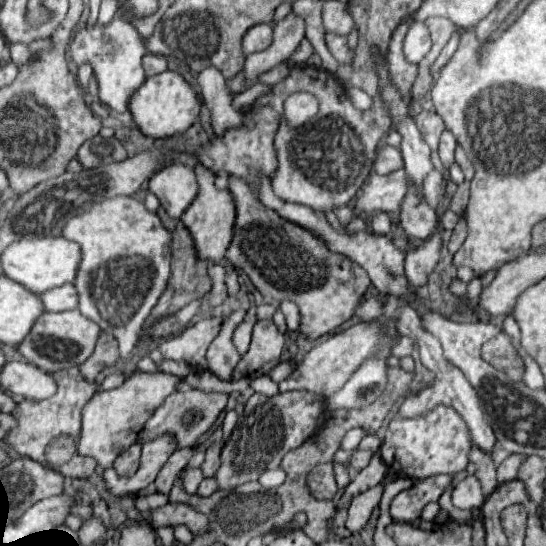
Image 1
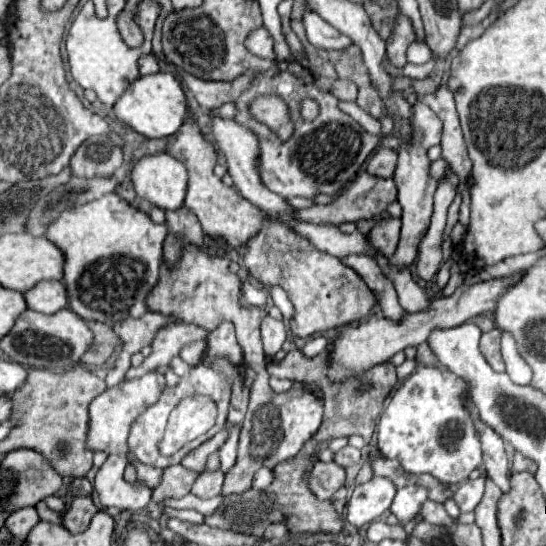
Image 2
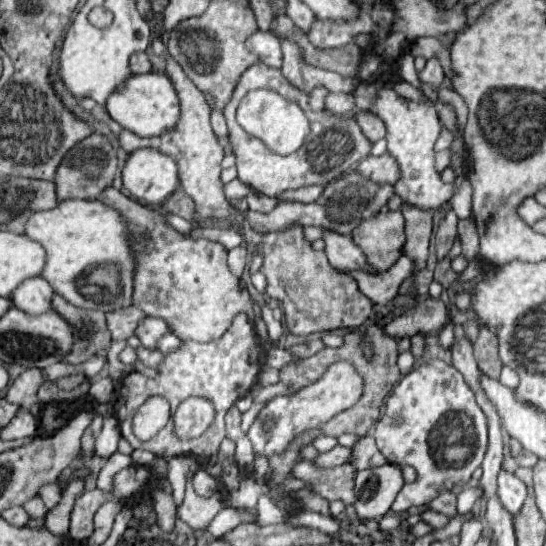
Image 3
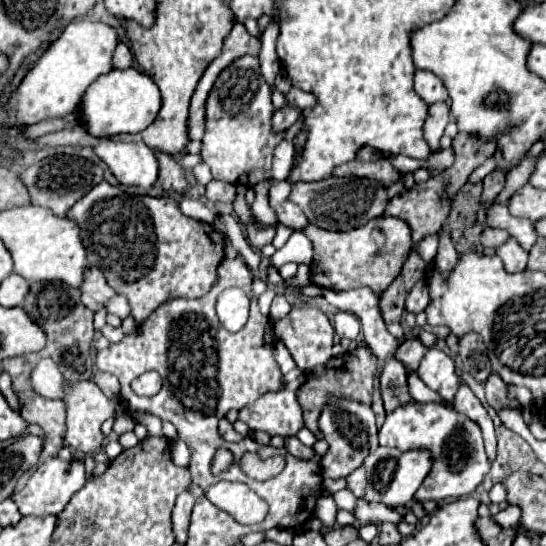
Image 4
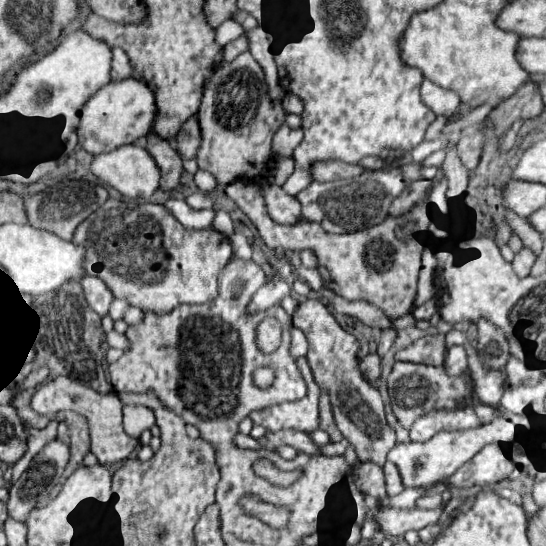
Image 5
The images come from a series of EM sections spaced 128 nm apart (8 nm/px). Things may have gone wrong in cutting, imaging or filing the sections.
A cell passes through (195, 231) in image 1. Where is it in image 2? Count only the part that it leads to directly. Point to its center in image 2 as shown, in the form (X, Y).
(225, 215)

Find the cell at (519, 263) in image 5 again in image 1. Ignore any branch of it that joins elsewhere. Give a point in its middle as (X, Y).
(541, 127)

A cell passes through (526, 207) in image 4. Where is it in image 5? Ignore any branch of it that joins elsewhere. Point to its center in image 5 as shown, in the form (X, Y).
(524, 198)

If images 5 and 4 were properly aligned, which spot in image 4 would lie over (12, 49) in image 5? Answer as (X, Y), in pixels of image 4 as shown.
(8, 31)

